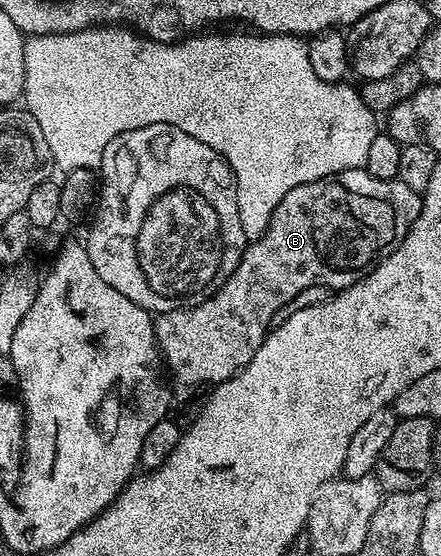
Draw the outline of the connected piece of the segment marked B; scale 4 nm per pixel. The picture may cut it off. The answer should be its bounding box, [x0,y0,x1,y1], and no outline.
[154,168,421,388]

